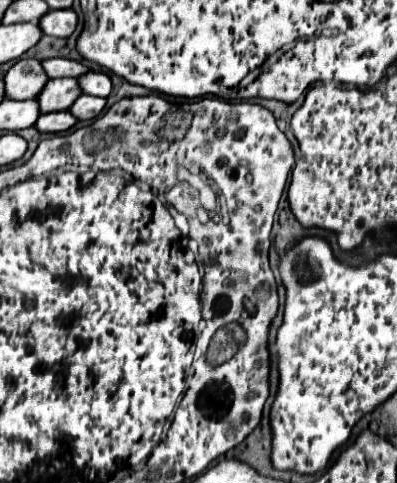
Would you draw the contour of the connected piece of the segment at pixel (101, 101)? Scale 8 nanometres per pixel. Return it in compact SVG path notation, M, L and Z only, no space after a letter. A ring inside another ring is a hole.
M83 94L83 96L79 96L79 98L71 104L69 112L71 112L77 120L91 120L91 118L99 116L99 112L103 110L103 106L105 106L105 98L97 98L97 96L87 96L87 94Z

